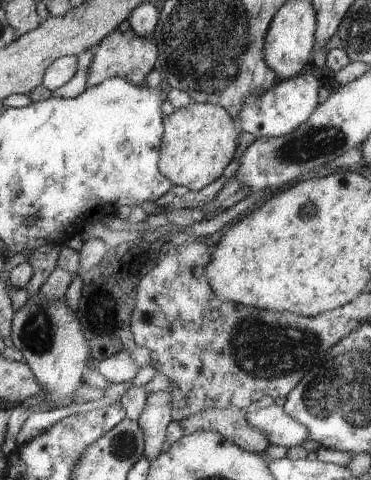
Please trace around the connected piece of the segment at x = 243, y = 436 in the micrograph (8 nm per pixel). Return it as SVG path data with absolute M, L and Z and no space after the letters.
M228 407L225 409L207 409L179 422L186 435L196 431L217 432L234 442L241 449L263 455L271 446L263 434L248 424L246 410Z

